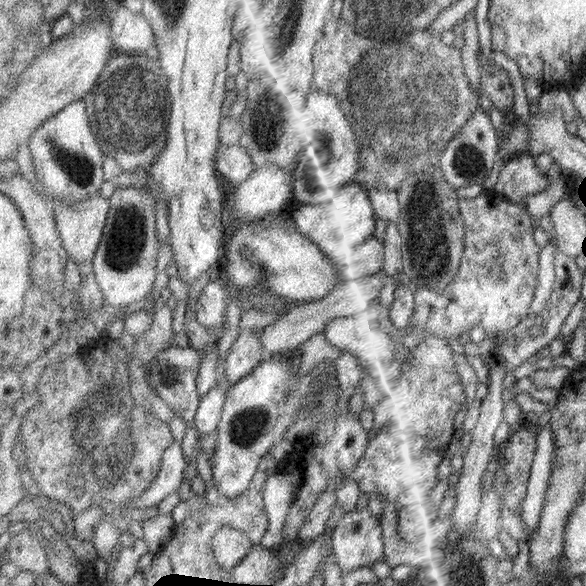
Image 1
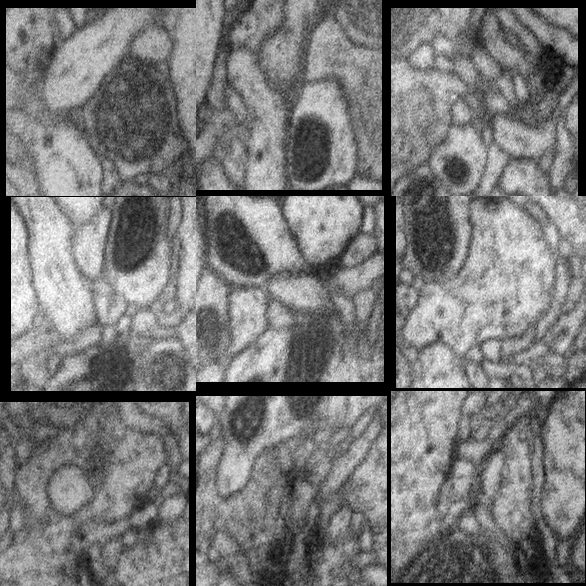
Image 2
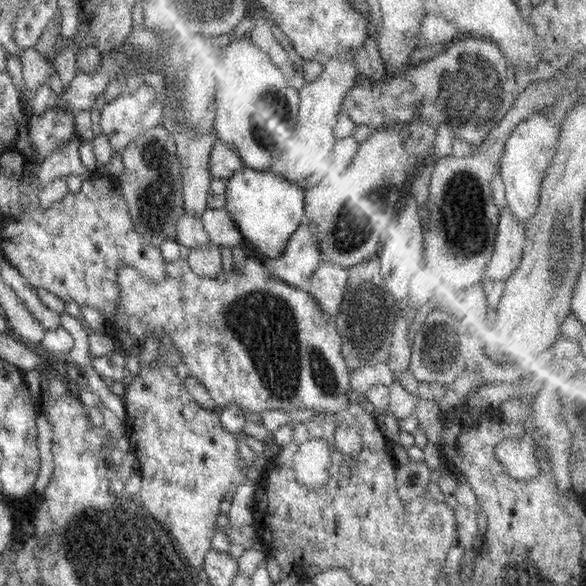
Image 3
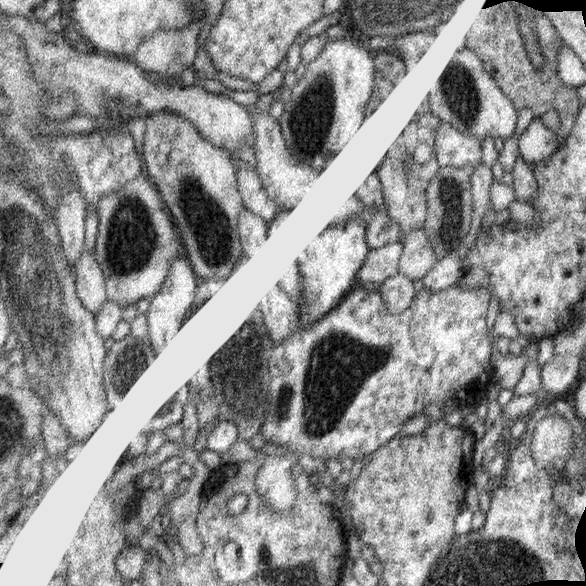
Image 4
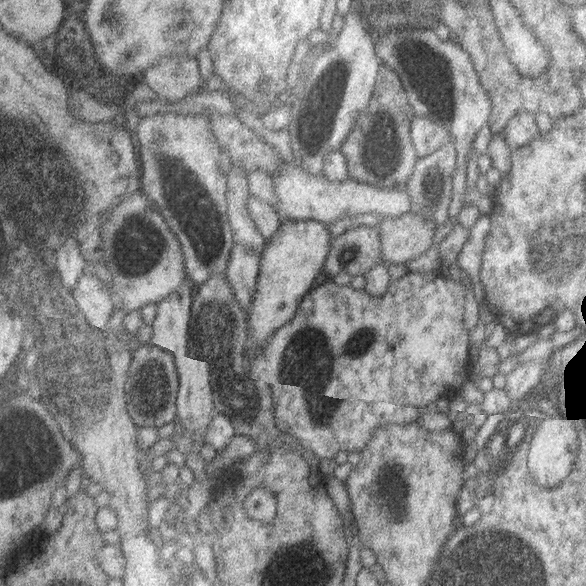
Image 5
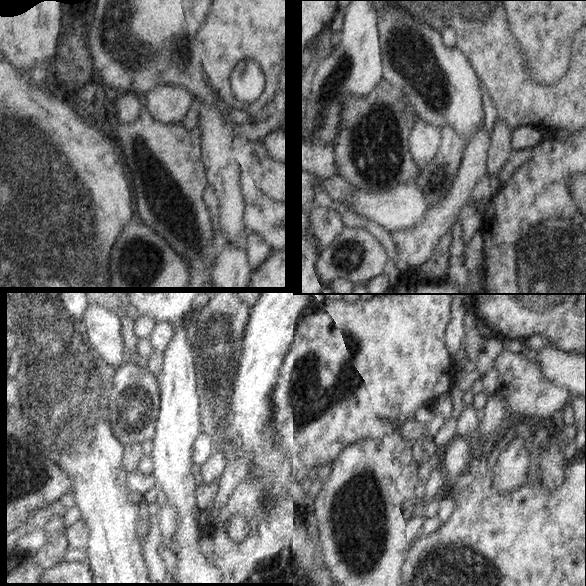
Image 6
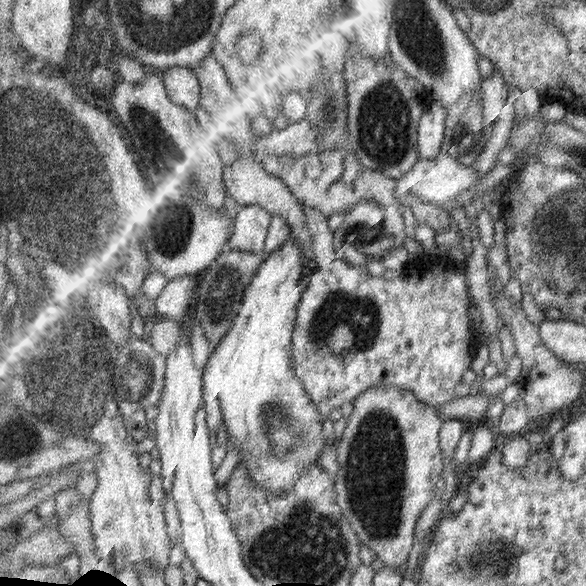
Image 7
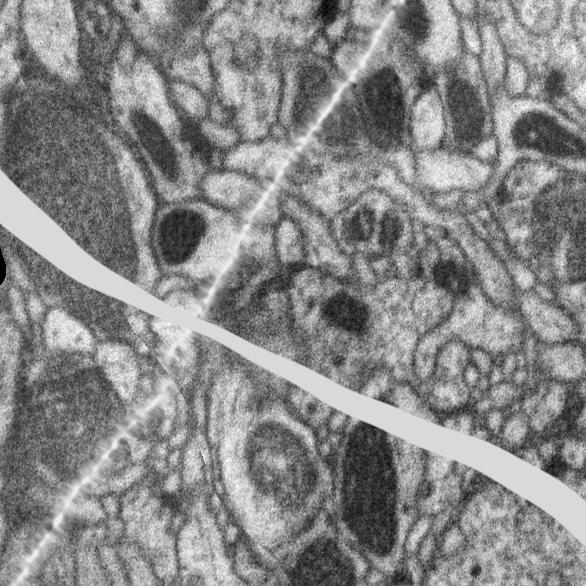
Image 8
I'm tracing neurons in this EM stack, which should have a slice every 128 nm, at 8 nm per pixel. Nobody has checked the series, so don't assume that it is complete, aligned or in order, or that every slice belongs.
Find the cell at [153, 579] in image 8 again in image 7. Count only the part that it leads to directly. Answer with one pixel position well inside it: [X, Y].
[153, 580]

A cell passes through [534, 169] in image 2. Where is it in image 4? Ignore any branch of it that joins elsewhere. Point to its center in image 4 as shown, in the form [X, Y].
[538, 144]

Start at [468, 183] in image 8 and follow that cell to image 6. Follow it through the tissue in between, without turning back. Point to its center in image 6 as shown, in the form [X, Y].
[401, 209]

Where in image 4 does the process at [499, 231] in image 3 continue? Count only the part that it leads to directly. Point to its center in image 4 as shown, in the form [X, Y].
[91, 280]

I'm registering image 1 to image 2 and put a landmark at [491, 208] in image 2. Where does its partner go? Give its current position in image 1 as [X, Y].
[484, 206]

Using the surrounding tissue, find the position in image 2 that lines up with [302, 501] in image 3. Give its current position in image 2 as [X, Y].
[280, 534]

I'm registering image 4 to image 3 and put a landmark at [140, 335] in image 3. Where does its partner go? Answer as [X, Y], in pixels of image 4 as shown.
[457, 371]

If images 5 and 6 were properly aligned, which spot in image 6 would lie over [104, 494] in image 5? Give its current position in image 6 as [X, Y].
[82, 506]

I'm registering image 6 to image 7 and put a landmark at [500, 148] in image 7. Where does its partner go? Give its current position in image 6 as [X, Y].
[478, 173]

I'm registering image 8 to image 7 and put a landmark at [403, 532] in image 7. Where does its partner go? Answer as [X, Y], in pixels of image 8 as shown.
[399, 551]

